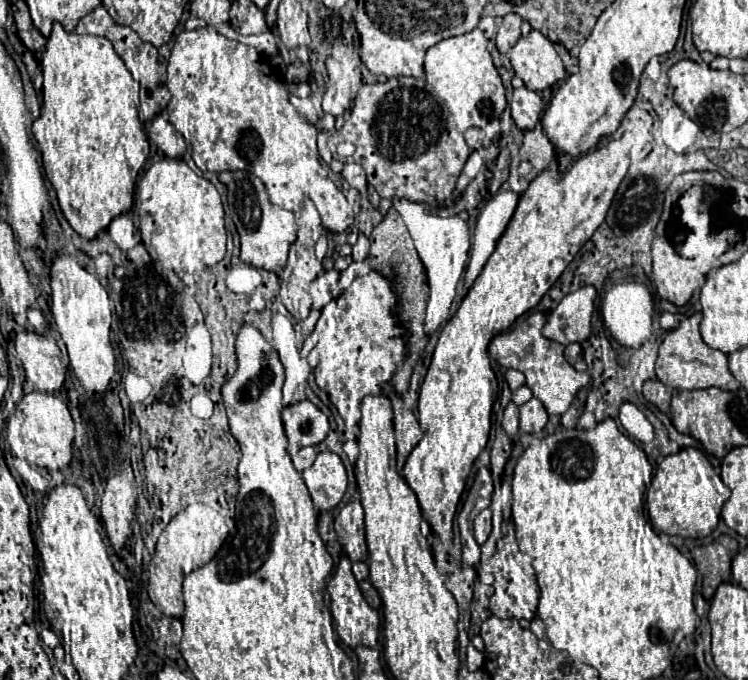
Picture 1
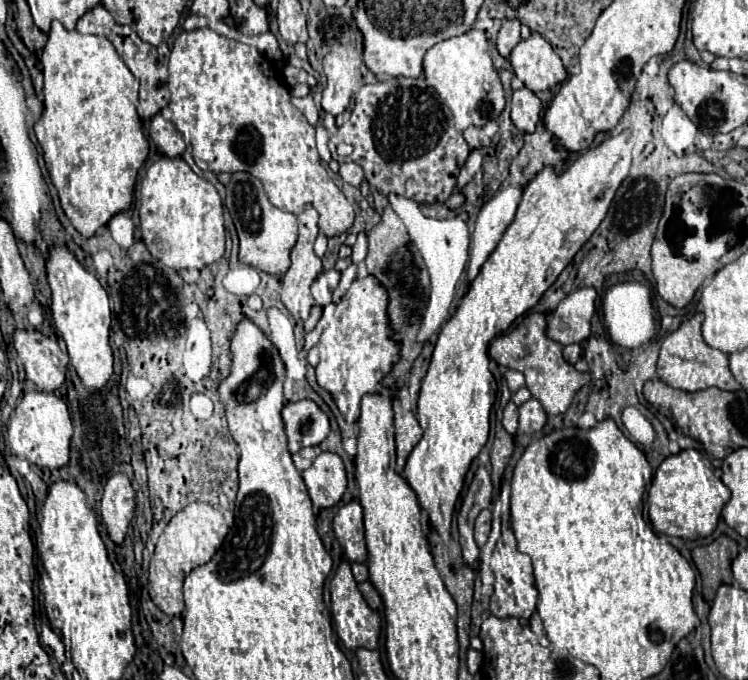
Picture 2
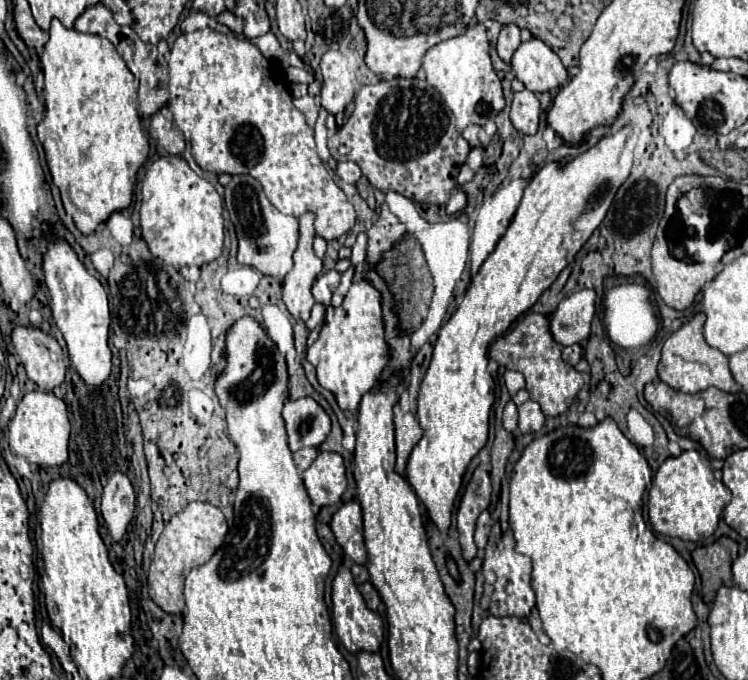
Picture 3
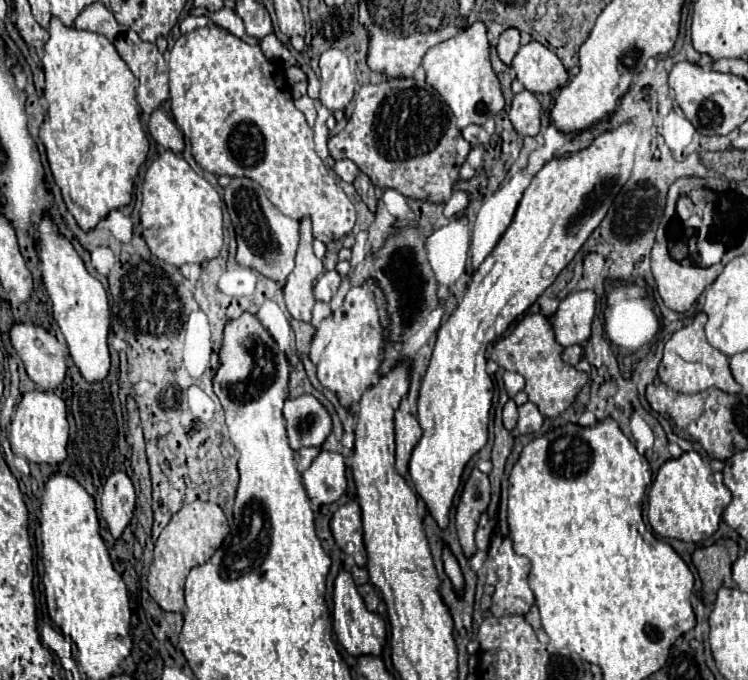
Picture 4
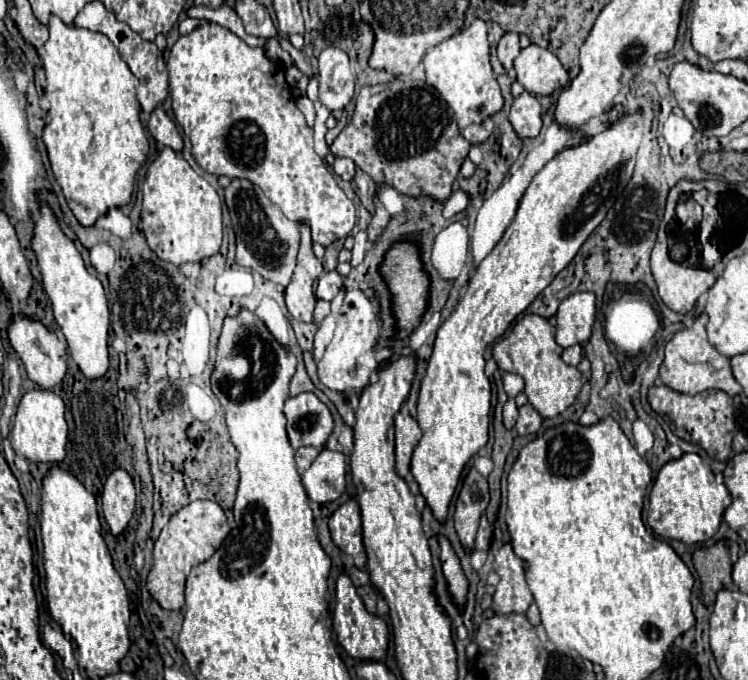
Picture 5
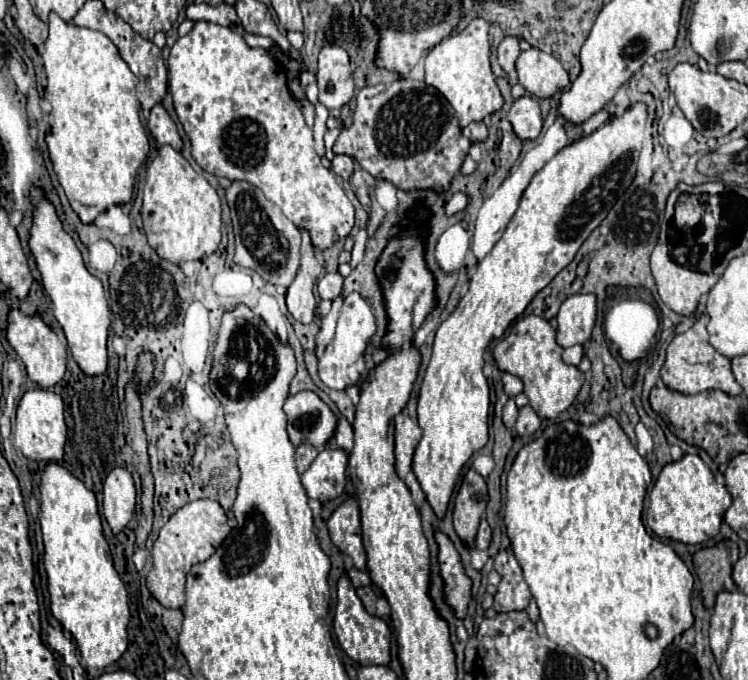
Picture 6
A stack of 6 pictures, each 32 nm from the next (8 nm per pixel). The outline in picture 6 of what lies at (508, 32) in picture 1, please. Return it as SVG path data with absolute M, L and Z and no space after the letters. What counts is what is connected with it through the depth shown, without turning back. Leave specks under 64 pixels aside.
M506 36L498 48L498 62L502 66L502 70L506 74L510 74L516 66L516 60L520 56L520 48L518 48L518 40L514 36Z

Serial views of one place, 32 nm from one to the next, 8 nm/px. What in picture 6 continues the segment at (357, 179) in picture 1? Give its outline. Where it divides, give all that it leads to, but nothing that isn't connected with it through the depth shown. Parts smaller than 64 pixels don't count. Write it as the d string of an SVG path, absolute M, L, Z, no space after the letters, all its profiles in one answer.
M336 154L334 160L331 162L331 169L334 170L338 176L342 176L344 180L350 178L352 166L354 166L354 160L352 160L350 156L346 156L346 154Z

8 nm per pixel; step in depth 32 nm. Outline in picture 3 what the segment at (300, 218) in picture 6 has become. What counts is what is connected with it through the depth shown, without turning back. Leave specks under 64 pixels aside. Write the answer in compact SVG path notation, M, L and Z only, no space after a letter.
M212 28L194 30L176 38L170 60L170 110L174 124L190 132L192 156L202 170L214 174L256 174L256 156L258 156L258 182L264 188L268 200L280 208L280 212L294 218L312 212L316 236L336 240L348 234L354 226L356 212L346 194L336 186L330 170L316 154L314 130L306 124L304 114L292 104L292 96L286 90L284 82L276 80L270 68L270 62L262 56L258 46L220 34Z

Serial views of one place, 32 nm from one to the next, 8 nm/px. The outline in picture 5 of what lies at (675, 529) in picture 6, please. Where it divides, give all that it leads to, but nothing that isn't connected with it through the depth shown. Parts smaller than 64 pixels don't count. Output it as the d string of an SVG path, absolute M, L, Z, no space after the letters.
M684 454L680 460L670 460L662 466L650 490L648 526L660 538L672 538L686 544L698 544L718 532L724 510L730 506L730 492L716 484L710 466L698 454Z

